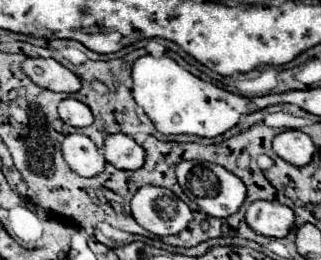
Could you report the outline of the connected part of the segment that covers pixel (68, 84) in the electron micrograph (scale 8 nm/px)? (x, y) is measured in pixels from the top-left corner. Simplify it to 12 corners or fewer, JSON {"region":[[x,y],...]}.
{"region":[[25,58],[23,72],[51,92],[71,94],[81,80],[53,58]]}

